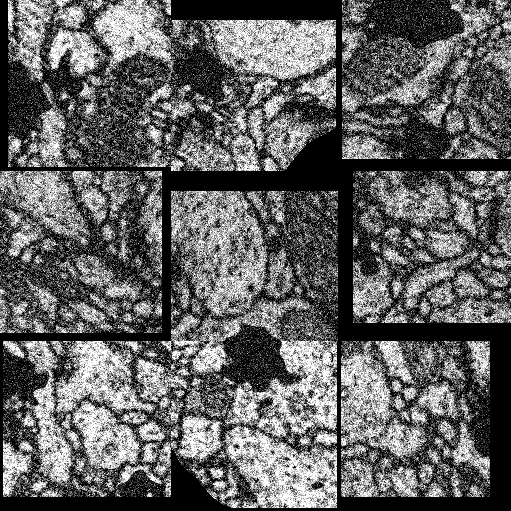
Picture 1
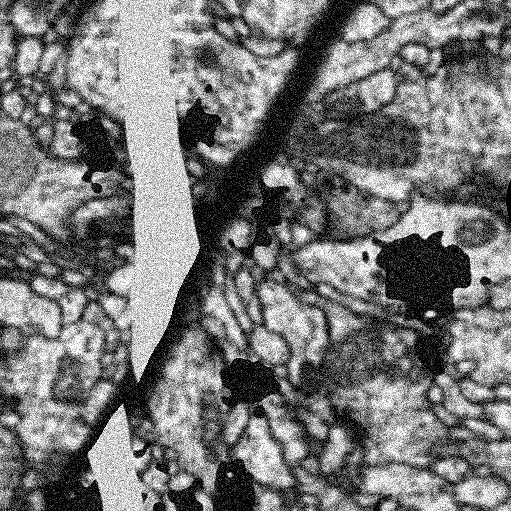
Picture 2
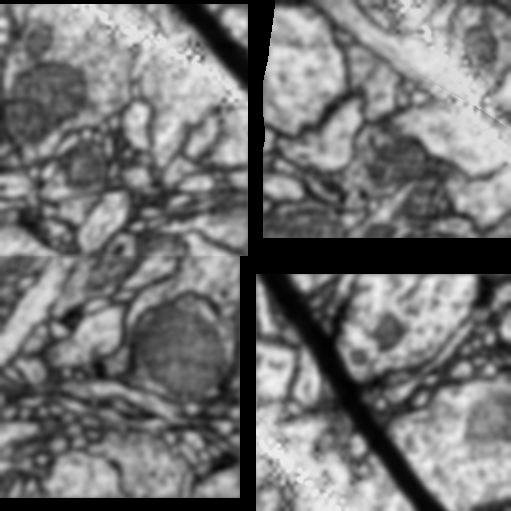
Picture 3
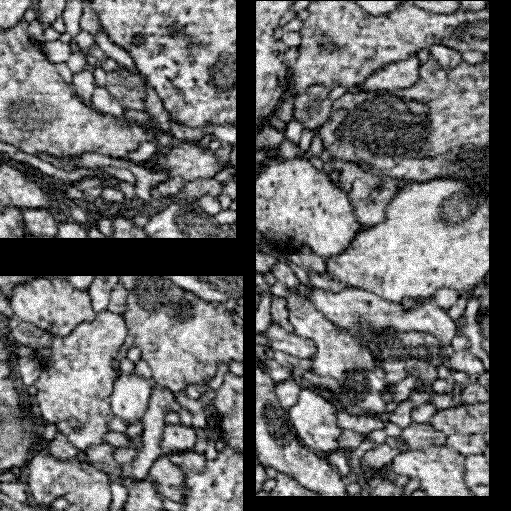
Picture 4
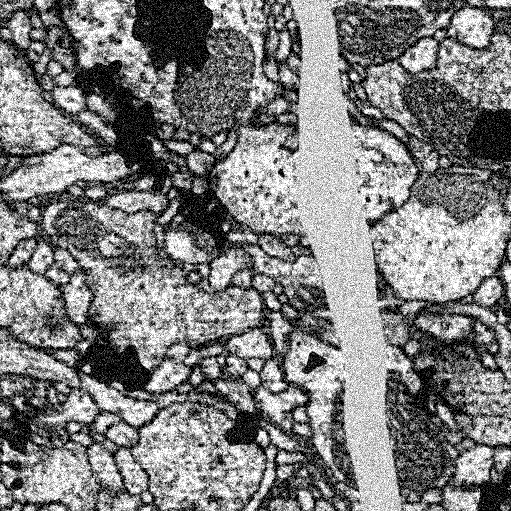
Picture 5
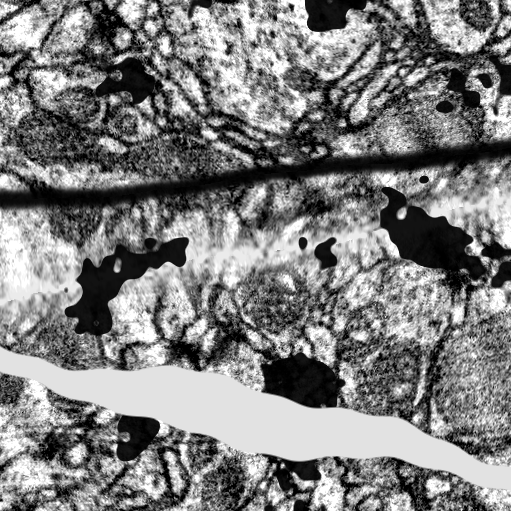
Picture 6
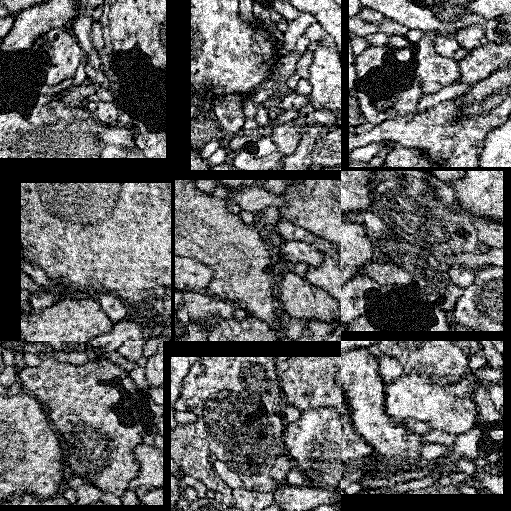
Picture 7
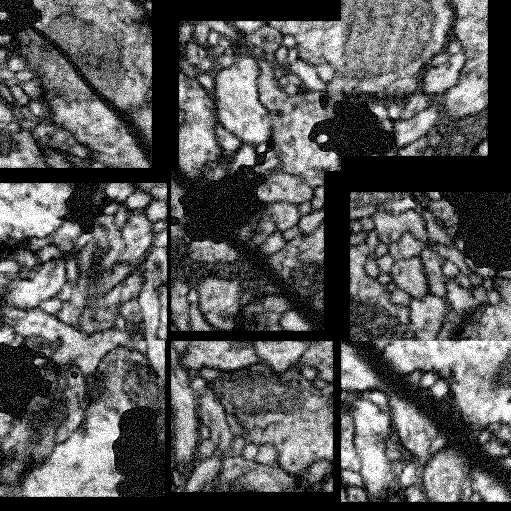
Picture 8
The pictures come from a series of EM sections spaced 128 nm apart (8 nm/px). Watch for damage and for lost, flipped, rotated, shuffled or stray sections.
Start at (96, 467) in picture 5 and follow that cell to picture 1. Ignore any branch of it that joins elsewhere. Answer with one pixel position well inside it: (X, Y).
(427, 277)

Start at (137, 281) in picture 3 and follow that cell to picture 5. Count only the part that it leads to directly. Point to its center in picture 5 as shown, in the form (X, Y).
(257, 344)

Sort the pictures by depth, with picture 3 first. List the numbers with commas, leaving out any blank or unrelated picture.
3, 7, 8, 6, 2, 4, 1, 5

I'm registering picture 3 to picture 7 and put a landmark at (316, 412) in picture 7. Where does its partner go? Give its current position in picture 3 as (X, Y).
(198, 309)

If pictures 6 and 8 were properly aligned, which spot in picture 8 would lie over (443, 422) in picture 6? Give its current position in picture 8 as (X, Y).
(396, 70)

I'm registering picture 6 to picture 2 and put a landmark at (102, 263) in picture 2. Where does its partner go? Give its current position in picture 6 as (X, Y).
(356, 200)

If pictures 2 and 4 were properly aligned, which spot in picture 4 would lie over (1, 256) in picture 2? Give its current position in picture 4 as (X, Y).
(38, 205)

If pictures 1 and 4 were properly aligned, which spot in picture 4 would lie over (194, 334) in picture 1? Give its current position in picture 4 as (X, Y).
(339, 271)

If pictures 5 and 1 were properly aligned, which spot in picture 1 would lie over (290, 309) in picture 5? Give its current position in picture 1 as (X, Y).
(447, 475)

